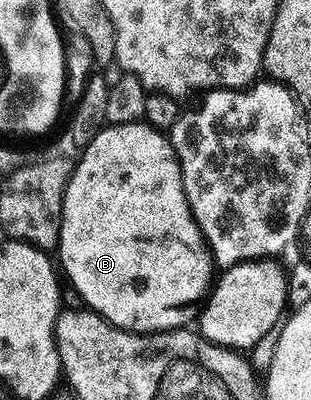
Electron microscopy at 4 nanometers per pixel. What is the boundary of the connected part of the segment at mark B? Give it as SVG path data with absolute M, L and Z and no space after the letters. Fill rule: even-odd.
M144 122L110 124L102 128L99 134L95 134L95 138L91 138L87 147L80 149L79 155L81 155L81 161L78 159L74 163L73 173L69 176L69 181L65 187L63 210L61 211L61 240L55 249L56 255L61 255L59 268L64 279L65 276L69 279L66 281L81 295L82 301L92 311L98 312L104 320L108 320L110 324L128 332L169 332L173 328L192 325L199 312L198 305L206 299L207 293L214 283L215 265L209 246L205 242L205 235L199 230L191 206L187 202L187 194L183 190L181 167L168 135L162 129L152 128Z

